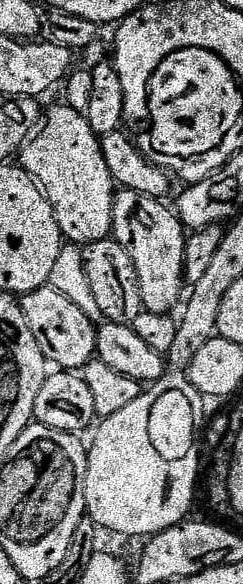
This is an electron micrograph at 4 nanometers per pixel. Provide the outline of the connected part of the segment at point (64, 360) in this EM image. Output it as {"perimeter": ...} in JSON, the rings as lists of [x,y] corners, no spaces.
{"perimeter":[[[47,286],[25,293],[20,303],[24,318],[28,322],[28,330],[32,330],[40,350],[51,365],[62,370],[81,370],[95,359],[98,350],[96,324],[70,298]]]}

